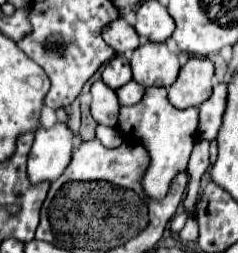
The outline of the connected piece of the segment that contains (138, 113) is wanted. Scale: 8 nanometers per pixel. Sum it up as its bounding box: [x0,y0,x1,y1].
[118,86,198,200]

